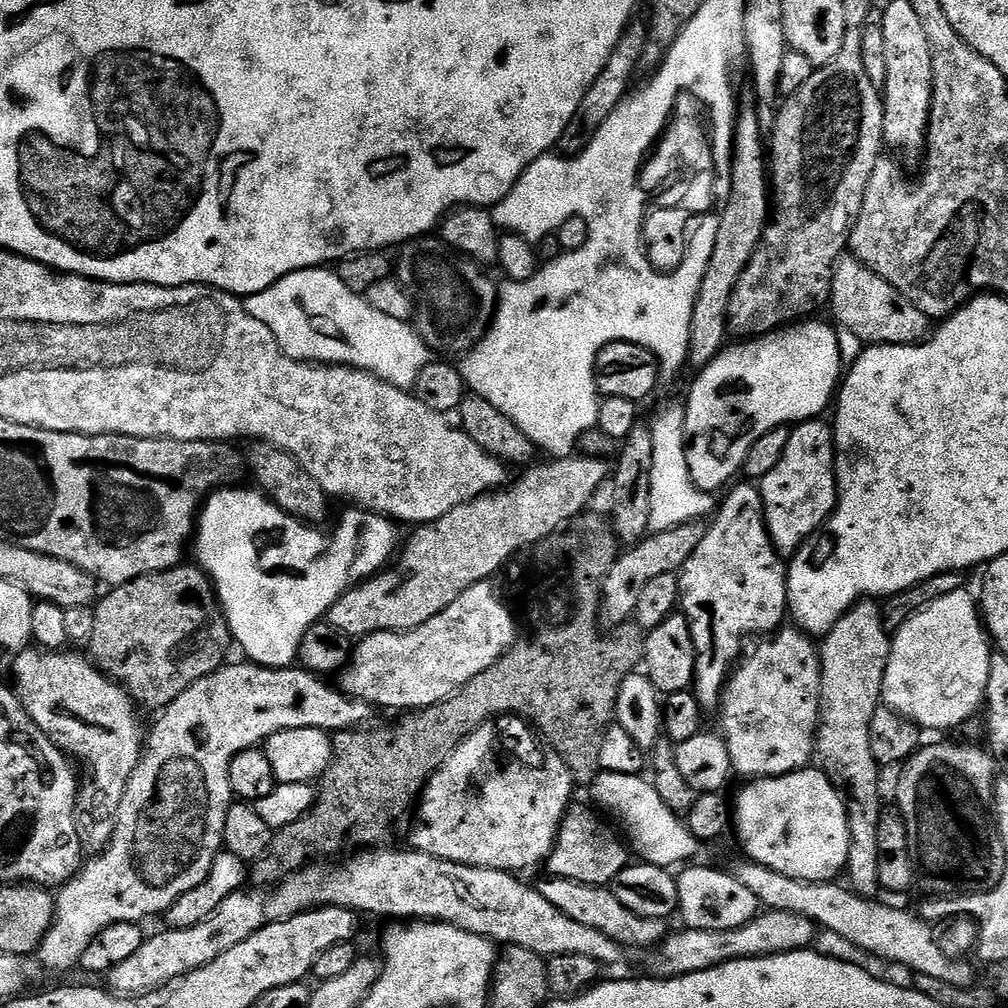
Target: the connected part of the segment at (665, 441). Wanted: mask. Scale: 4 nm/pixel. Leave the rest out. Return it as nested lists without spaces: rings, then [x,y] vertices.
[[[683,407],[664,408],[650,427],[654,434],[654,474],[650,474],[650,522],[652,532],[670,530],[691,520],[711,517],[718,507],[713,493],[703,492],[690,478],[690,466],[686,466],[685,418]]]

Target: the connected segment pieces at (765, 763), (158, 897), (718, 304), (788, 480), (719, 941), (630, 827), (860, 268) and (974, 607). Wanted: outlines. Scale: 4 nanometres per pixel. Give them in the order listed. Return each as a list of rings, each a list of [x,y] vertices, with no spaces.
[[[789,626],[781,627],[779,630],[771,633],[767,638],[757,639],[760,641],[758,641],[753,648],[751,645],[751,647],[743,653],[738,667],[733,671],[728,683],[724,686],[724,694],[720,701],[718,717],[720,716],[720,724],[724,727],[724,729],[722,729],[722,735],[726,746],[730,750],[730,762],[732,763],[733,773],[735,773],[737,777],[745,776],[743,779],[748,782],[765,780],[771,776],[785,776],[791,772],[799,772],[800,769],[809,767],[814,760],[816,733],[820,723],[820,687],[822,686],[822,678],[820,677],[820,653],[811,635],[805,634],[799,627],[788,627]]]
[[[225,663],[224,667],[194,682],[174,702],[159,713],[160,721],[149,731],[142,755],[122,806],[116,811],[112,841],[104,852],[93,855],[80,871],[61,884],[56,897],[56,913],[50,930],[39,946],[38,957],[44,968],[76,968],[82,954],[94,938],[115,924],[140,924],[151,916],[159,917],[186,890],[194,890],[210,874],[214,858],[224,848],[226,814],[232,809],[234,797],[230,786],[230,762],[242,750],[263,745],[282,730],[320,728],[329,734],[347,732],[367,725],[374,713],[373,705],[354,700],[337,687],[327,688],[321,677],[305,672],[299,666],[261,668],[259,664]]]
[[[741,95],[736,109],[736,125],[732,131],[730,198],[728,205],[719,209],[720,221],[718,238],[714,238],[714,254],[710,254],[710,266],[706,266],[702,286],[694,302],[694,314],[690,318],[688,364],[696,370],[706,367],[718,353],[724,351],[730,336],[728,307],[738,286],[738,278],[742,278],[742,270],[746,270],[770,223],[770,172],[766,167],[766,144],[760,141],[763,136],[765,139],[766,132],[760,127],[753,97]]]
[[[817,418],[795,425],[778,466],[758,484],[768,537],[782,558],[795,556],[836,509],[836,438],[833,425],[824,422]]]
[[[764,910],[737,929],[700,930],[685,927],[682,932],[665,935],[655,948],[643,953],[644,968],[654,980],[673,980],[686,974],[698,974],[702,970],[714,970],[726,962],[753,960],[763,956],[781,956],[784,952],[807,949],[818,928],[813,921],[798,914]]]
[[[601,770],[592,779],[590,791],[592,791],[593,800],[591,803],[601,813],[611,817],[622,832],[622,827],[624,827],[623,835],[626,837],[631,851],[635,855],[637,852],[640,855],[637,857],[643,863],[672,870],[675,869],[675,864],[683,865],[685,862],[697,859],[695,858],[696,851],[702,848],[701,841],[696,840],[694,834],[690,834],[687,823],[681,817],[675,816],[666,806],[666,802],[662,802],[658,790],[654,790],[651,779],[645,778],[643,775],[614,774]]]
[[[841,256],[832,271],[832,298],[830,309],[836,315],[835,323],[850,330],[865,345],[919,344],[929,335],[930,318],[906,299],[890,282],[886,282],[874,270],[860,263],[855,256]]]
[[[961,590],[946,594],[919,612],[913,612],[901,628],[895,629],[891,642],[890,658],[886,662],[886,674],[882,682],[882,700],[887,707],[893,708],[905,720],[917,724],[921,730],[933,728],[936,732],[956,728],[966,723],[976,711],[981,711],[994,648],[973,593],[971,596],[968,590]]]

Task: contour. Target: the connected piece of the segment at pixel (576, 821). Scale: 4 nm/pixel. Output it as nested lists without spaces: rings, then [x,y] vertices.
[[[573,803],[562,818],[552,853],[546,861],[547,875],[558,880],[608,886],[628,867],[630,848],[618,835],[617,829],[595,807],[585,804]]]

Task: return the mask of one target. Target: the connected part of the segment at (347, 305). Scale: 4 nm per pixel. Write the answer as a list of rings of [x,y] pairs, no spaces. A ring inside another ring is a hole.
[[[324,266],[291,272],[274,282],[274,286],[253,296],[243,297],[243,302],[250,318],[258,318],[258,322],[262,322],[262,326],[266,326],[270,334],[274,334],[282,351],[295,360],[360,368],[388,384],[393,384],[395,388],[405,390],[415,389],[419,374],[430,361],[430,349],[409,321],[390,318],[374,310],[374,306],[370,306],[370,302],[361,293],[352,292],[350,286],[346,286],[346,282],[336,276],[335,271]]]

